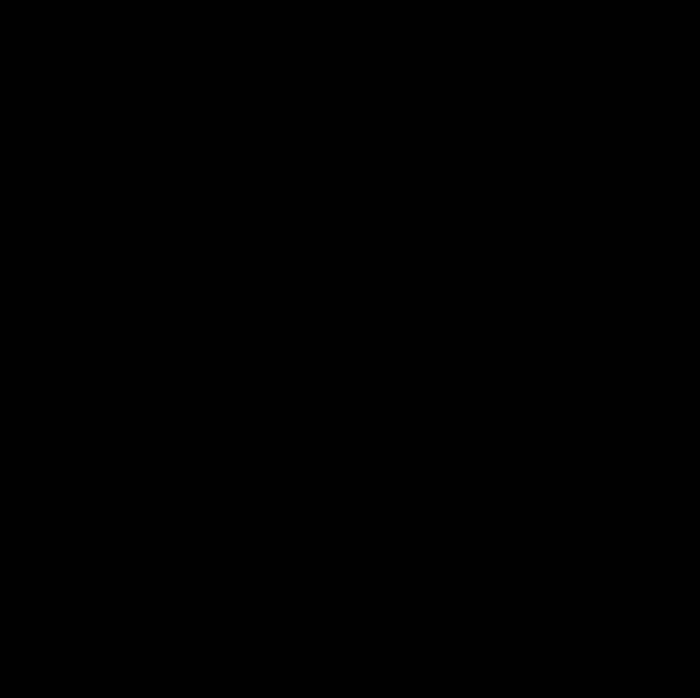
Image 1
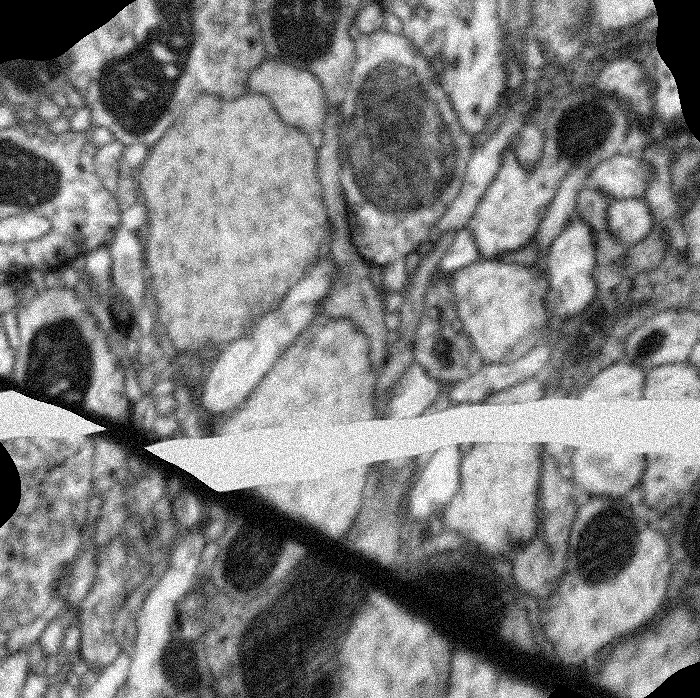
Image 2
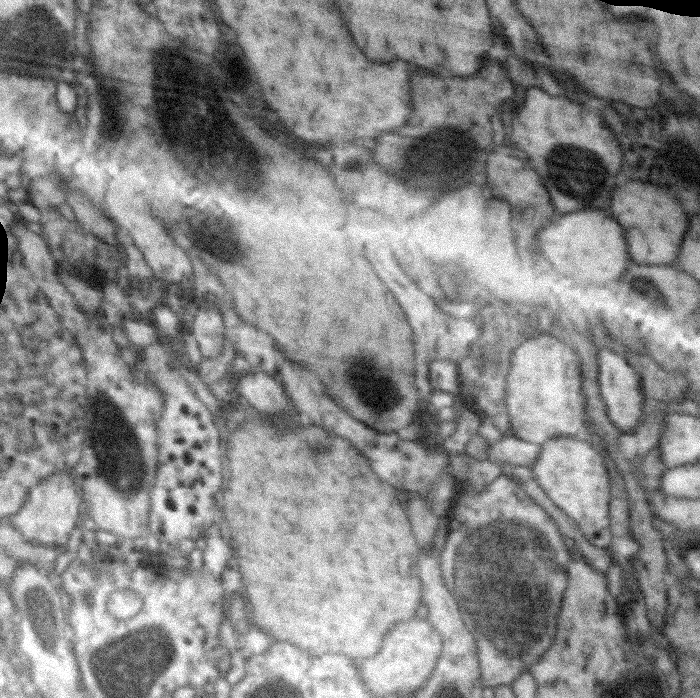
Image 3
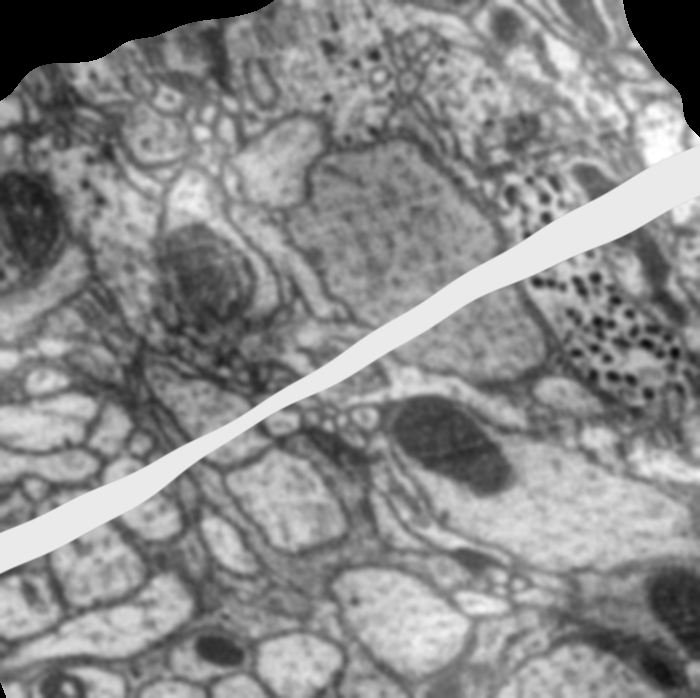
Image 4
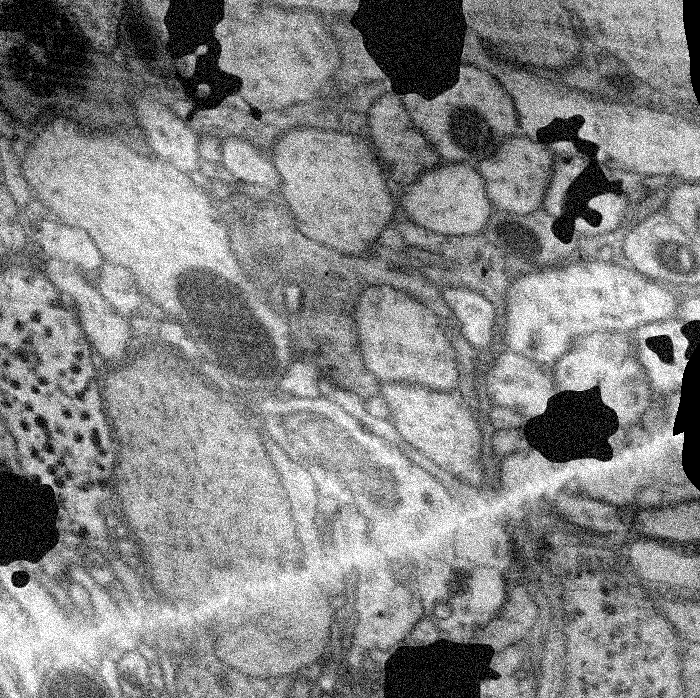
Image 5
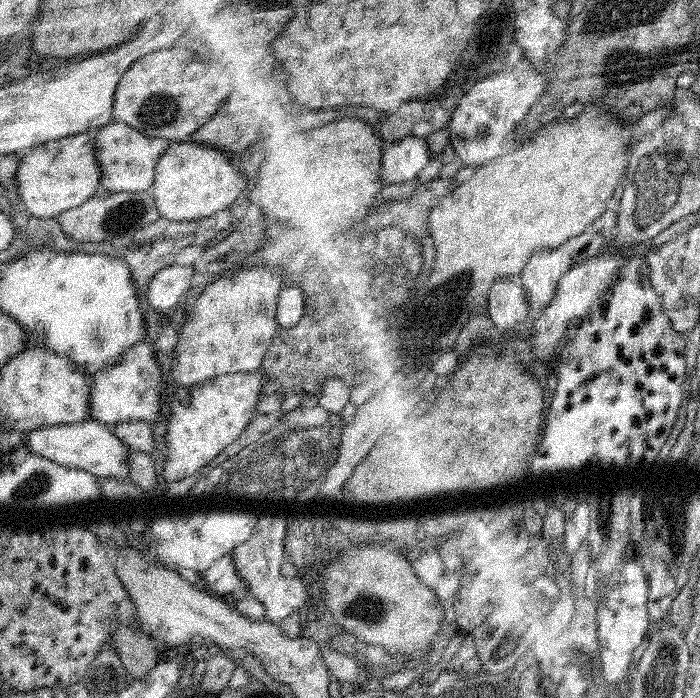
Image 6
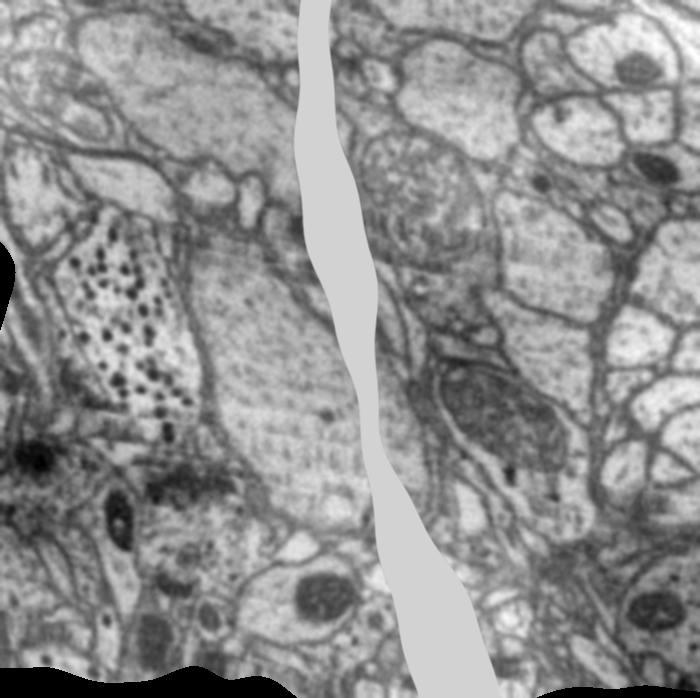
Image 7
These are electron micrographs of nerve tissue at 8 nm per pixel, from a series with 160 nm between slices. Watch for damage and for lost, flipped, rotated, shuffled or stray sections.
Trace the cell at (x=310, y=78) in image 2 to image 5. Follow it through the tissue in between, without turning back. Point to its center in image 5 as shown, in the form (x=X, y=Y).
(x=285, y=629)

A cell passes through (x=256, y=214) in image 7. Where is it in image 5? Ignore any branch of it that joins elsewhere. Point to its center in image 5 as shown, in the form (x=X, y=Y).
(x=116, y=284)

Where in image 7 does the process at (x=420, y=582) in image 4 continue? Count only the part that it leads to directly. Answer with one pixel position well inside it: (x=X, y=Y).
(x=467, y=102)

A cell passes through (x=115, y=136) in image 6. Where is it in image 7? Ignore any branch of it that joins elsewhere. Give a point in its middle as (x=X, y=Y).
(x=648, y=119)

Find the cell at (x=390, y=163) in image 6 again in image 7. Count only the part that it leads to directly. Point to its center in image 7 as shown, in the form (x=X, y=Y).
(x=381, y=74)

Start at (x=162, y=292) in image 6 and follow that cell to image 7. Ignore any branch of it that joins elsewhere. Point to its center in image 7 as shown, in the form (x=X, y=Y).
(x=611, y=220)

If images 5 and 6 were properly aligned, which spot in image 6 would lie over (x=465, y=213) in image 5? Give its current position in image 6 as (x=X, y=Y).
(x=161, y=200)

